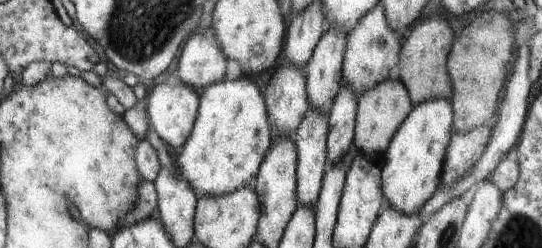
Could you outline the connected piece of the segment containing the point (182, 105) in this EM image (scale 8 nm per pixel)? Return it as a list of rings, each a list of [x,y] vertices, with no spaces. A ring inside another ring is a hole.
[[[158,84],[147,94],[147,118],[164,143],[180,148],[189,140],[196,124],[198,94],[186,84]]]

